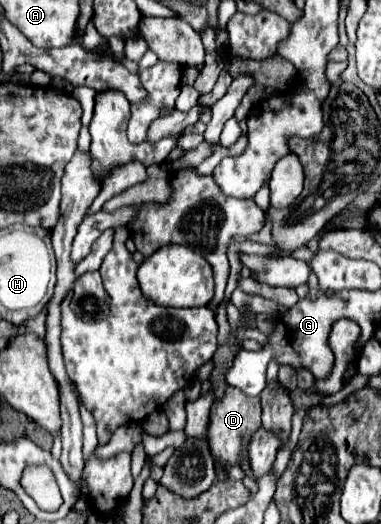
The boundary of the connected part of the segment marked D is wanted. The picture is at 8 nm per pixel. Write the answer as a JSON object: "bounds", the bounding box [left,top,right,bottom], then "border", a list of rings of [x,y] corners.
{"bounds":[209,387,261,463],"border":[[[227,387],[223,399],[211,407],[209,445],[219,463],[239,463],[241,455],[247,455],[247,441],[261,427],[261,403],[259,397],[249,397],[235,387]]]}

